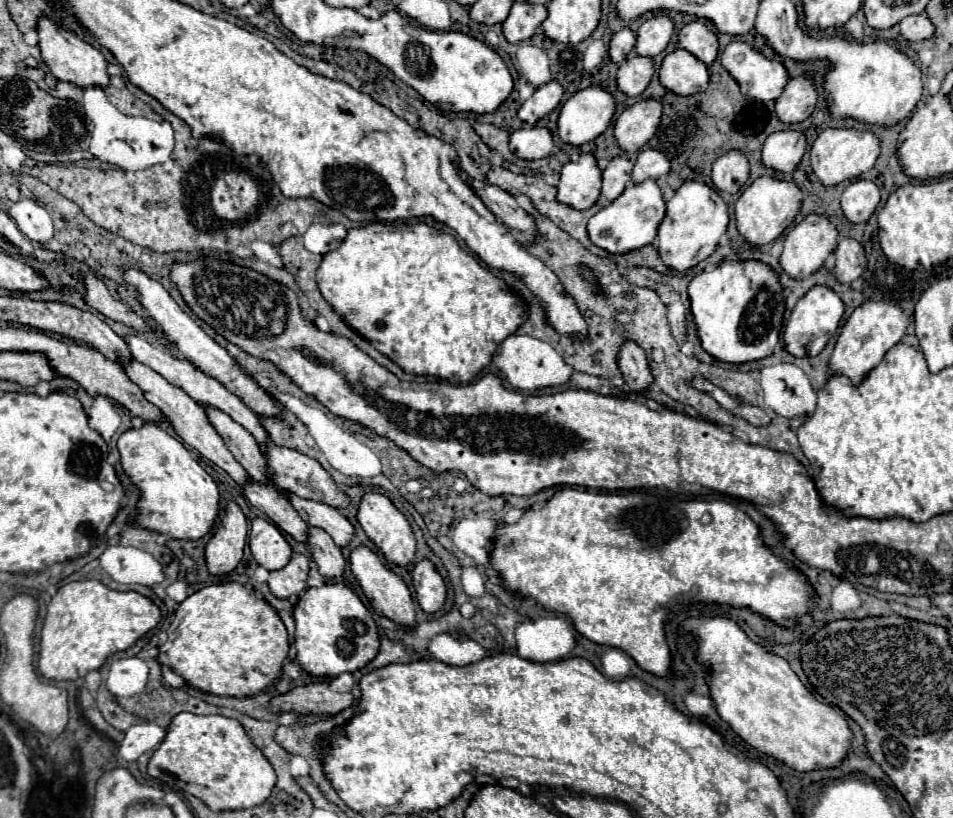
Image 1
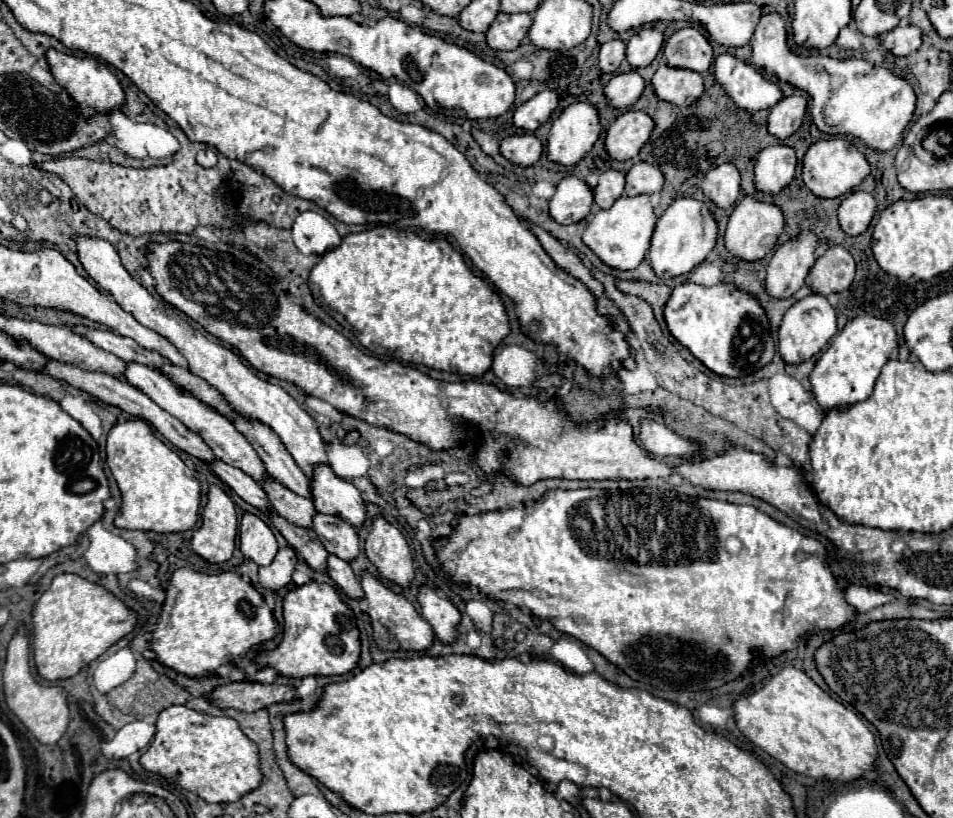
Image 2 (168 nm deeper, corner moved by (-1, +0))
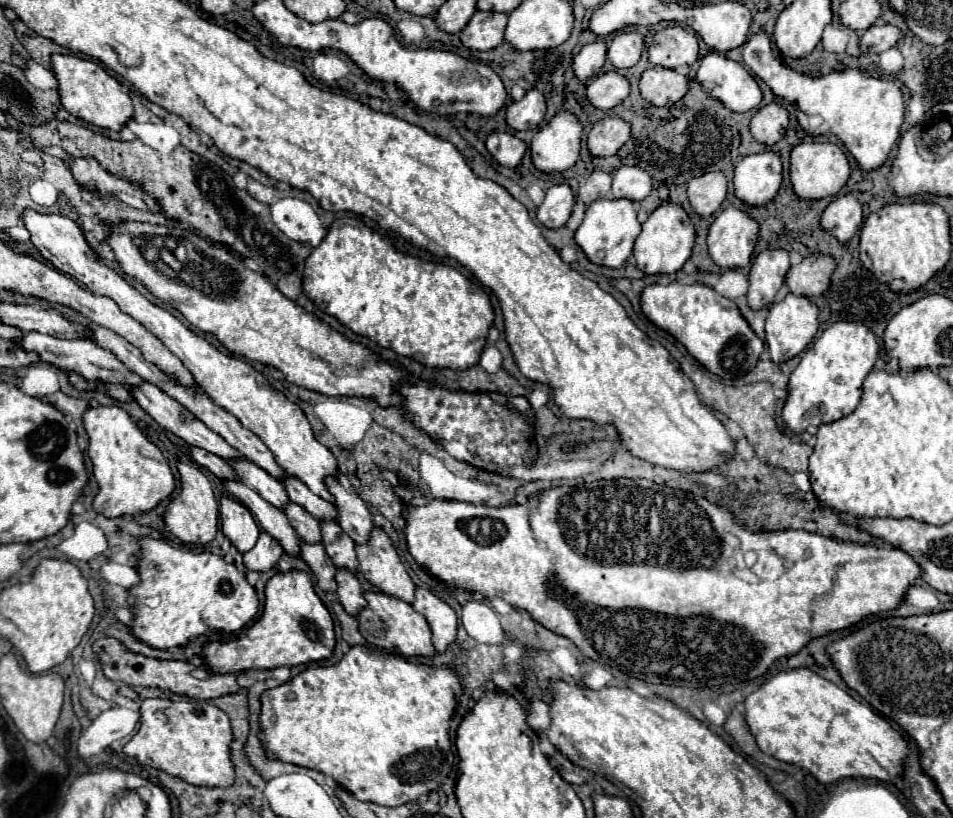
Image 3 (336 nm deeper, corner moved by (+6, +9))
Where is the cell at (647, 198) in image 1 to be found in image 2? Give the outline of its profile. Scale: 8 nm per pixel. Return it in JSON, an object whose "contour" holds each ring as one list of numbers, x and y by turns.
{"contour":[[648,194,638,196,620,196,612,208,600,210,592,222,588,224,582,240,584,244,608,266,618,270,634,270,644,258,650,248,650,238,656,226,656,214,650,204]]}

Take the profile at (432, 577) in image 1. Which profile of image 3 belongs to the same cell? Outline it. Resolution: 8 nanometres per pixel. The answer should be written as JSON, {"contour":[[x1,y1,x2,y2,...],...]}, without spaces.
{"contour":[[417,589,415,601,411,605,417,613,421,613,427,619,433,631,435,651,445,653,445,649,455,641,455,635,457,635,455,611,427,589]]}

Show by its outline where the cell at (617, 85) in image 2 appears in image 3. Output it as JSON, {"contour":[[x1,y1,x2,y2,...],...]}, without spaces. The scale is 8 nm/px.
{"contour":[[615,71,597,75,587,85,587,99,597,109,611,109,623,103,627,95,629,95,629,81]]}

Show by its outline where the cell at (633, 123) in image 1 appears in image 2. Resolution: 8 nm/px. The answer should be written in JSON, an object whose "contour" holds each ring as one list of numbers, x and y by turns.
{"contour":[[628,110,620,114,606,134,606,150,616,160,634,158,648,142,654,130,654,120,642,110]]}

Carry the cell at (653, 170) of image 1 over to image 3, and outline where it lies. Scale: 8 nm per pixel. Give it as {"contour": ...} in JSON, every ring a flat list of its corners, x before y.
{"contour":[[619,167,613,175,611,195,615,199,629,199,633,203,643,201,651,193,651,177,639,167]]}

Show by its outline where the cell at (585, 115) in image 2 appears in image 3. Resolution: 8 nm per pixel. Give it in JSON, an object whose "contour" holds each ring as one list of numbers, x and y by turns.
{"contour":[[557,113,531,141,531,161,535,169,555,175,575,165,579,159,583,125,575,115]]}

